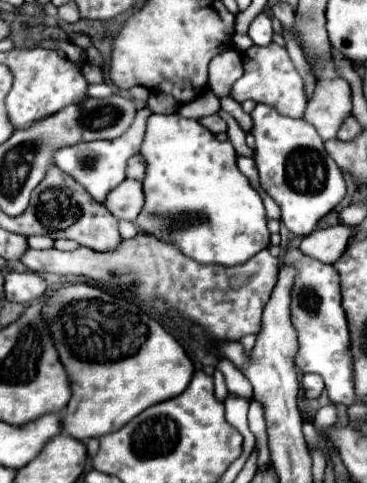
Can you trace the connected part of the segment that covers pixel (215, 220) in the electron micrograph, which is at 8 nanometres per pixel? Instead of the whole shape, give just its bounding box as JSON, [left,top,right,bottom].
[137,114,269,266]

